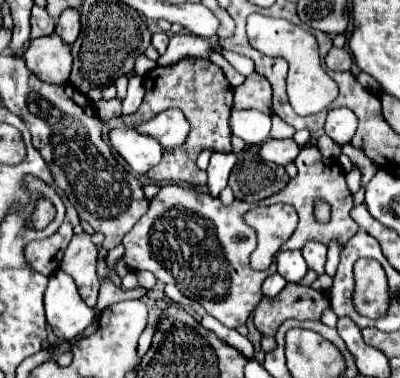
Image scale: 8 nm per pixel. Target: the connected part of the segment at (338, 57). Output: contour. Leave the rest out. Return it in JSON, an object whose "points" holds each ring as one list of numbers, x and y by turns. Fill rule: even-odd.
{"points":[[332,47,326,55,326,65,328,69,332,71,350,71,350,65,352,65,352,57,346,49,338,49,338,47]]}

